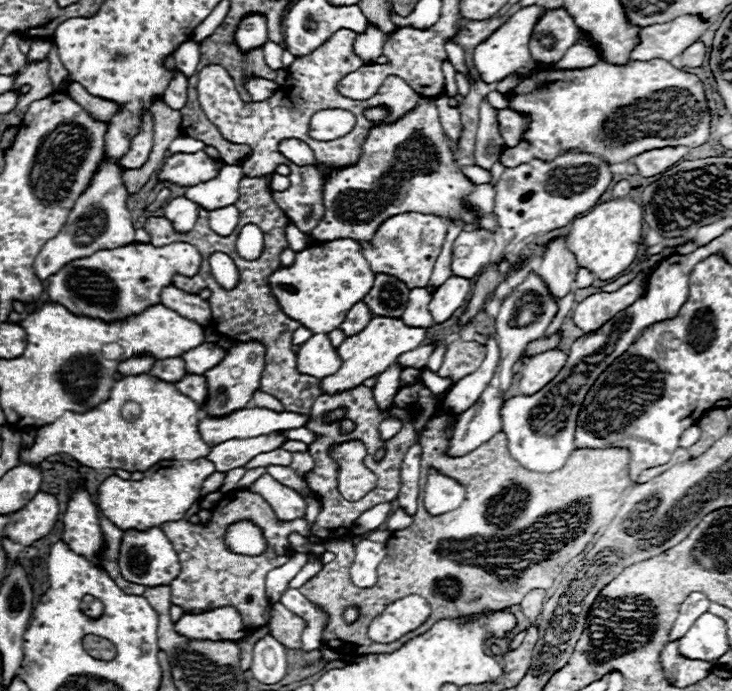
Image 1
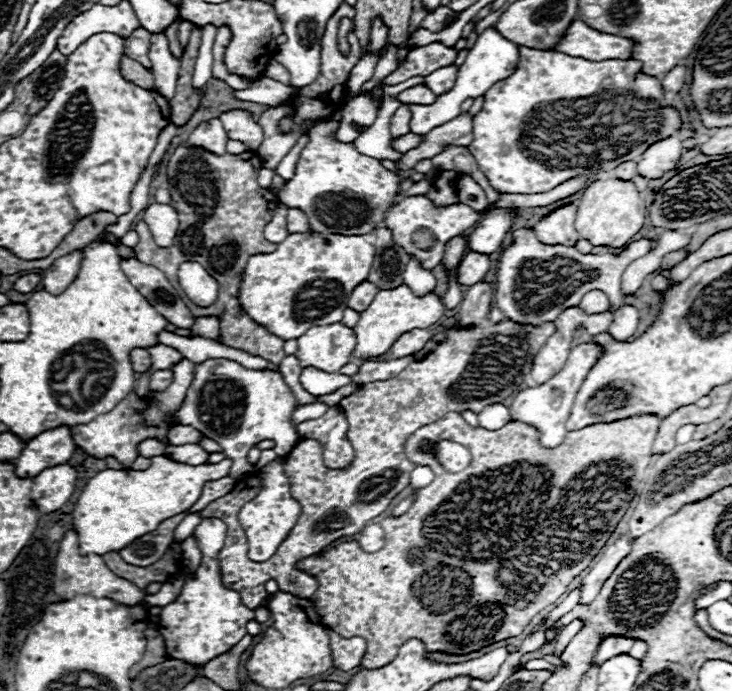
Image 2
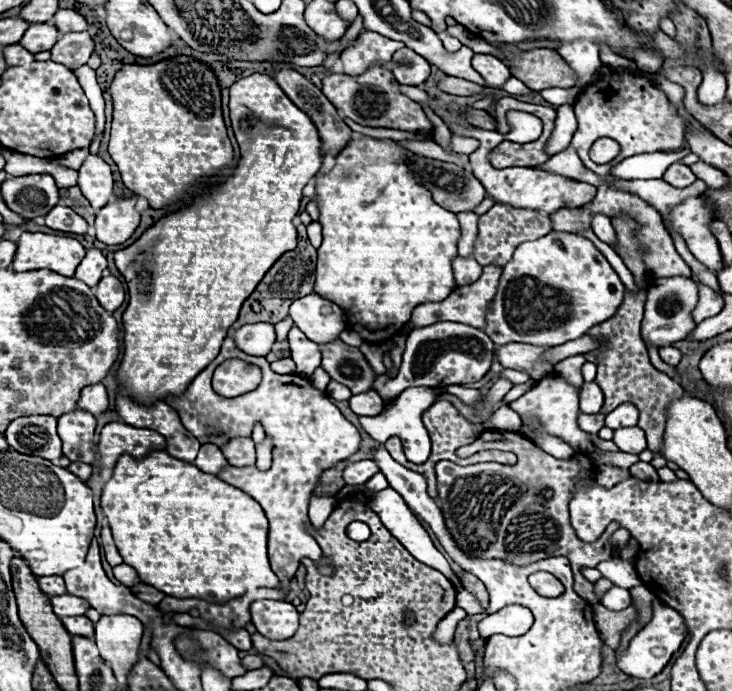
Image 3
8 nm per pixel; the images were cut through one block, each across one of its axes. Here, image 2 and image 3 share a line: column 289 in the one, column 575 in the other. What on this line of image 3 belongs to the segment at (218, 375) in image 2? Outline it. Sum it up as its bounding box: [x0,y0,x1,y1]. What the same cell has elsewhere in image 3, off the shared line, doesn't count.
[510,372,594,454]

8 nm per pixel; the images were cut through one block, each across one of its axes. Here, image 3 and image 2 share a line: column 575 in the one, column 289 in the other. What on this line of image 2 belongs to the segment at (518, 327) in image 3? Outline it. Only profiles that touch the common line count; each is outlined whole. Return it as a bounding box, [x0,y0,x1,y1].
[238,234,374,340]

